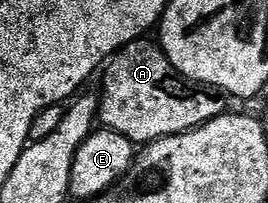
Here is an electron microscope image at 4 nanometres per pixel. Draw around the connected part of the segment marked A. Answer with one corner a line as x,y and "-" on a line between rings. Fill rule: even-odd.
139,40
129,42
126,47
119,50
110,59
105,67
102,78
102,90
98,100
98,122
112,132
120,132
130,142
135,144
149,144
157,138
167,138
173,134
186,134
198,126
208,124
216,120
222,114
227,113
228,95
220,88
199,84
185,78
175,66
168,60
161,45
157,41

